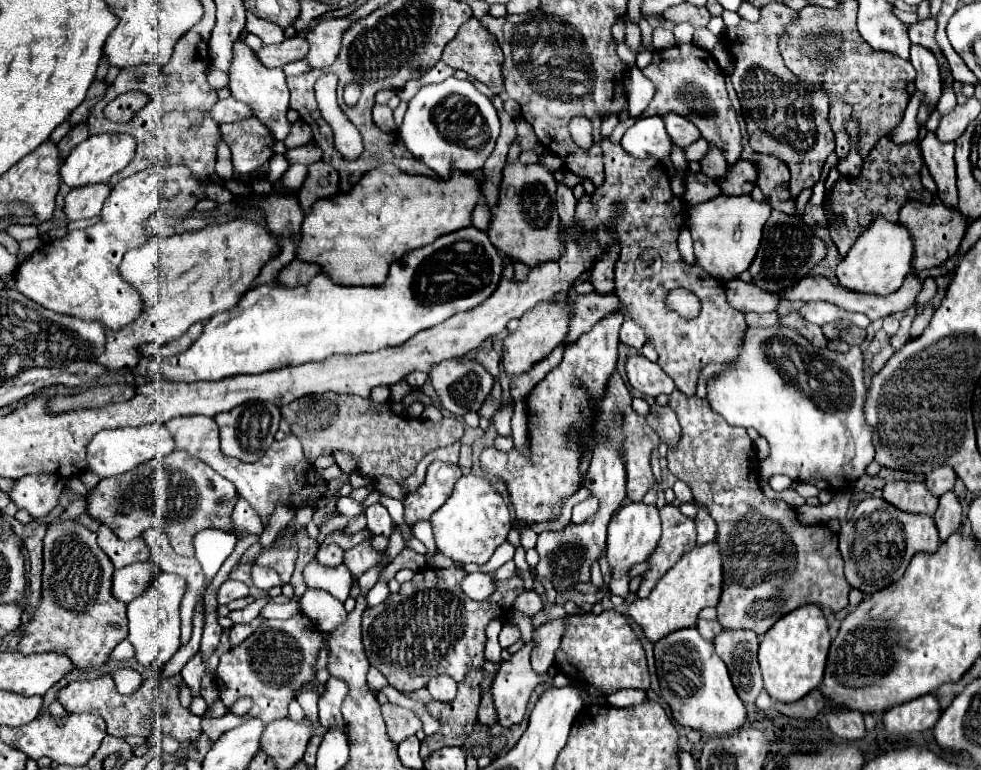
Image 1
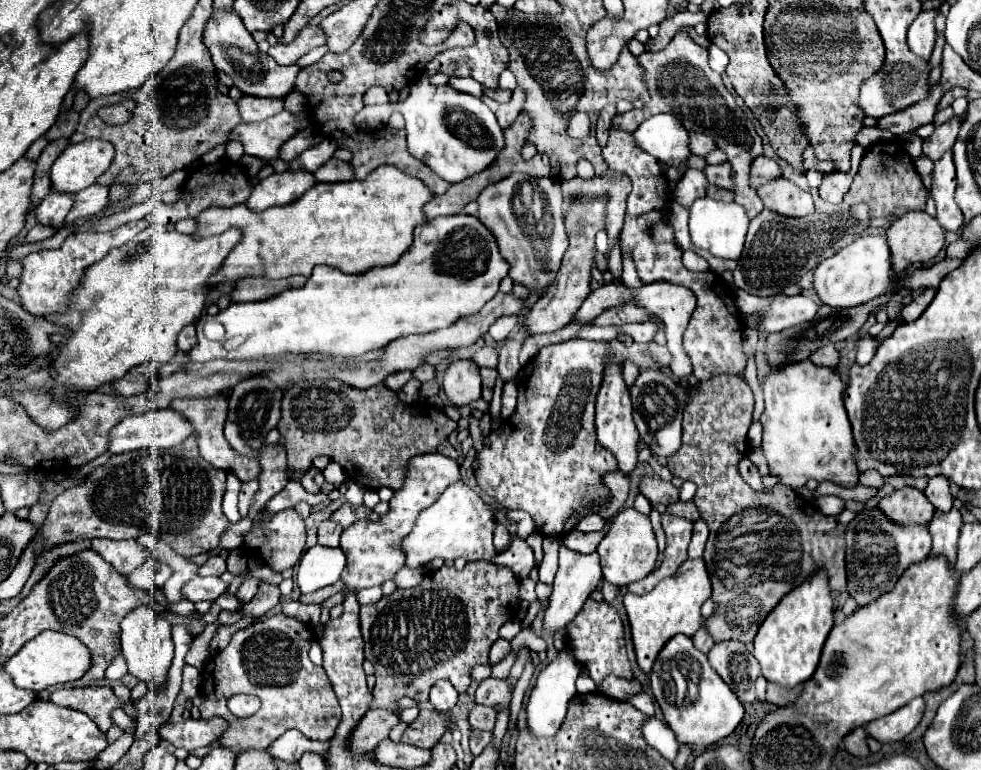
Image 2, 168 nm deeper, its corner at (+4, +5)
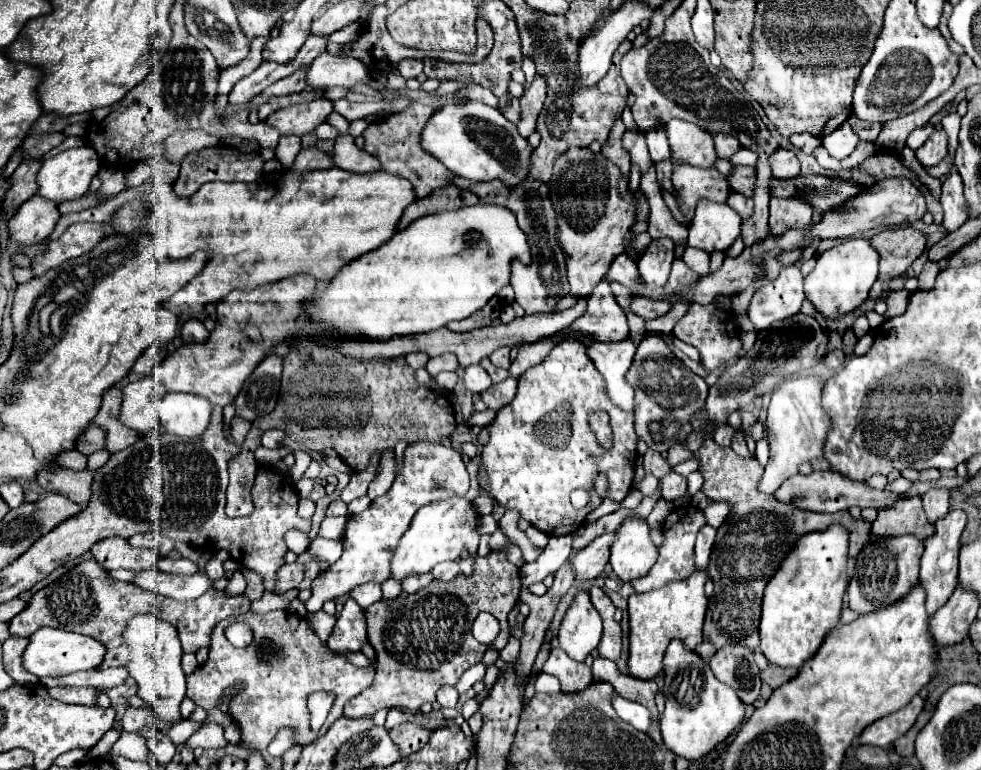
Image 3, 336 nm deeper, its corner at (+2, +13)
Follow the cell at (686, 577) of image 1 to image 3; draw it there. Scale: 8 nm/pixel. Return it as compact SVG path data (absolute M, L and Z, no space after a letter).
M695 568L693 576L685 580L673 580L671 584L661 586L659 590L651 590L645 594L633 594L629 598L629 624L631 624L631 646L629 646L629 674L641 680L655 678L661 672L663 654L673 638L679 638L687 644L687 648L695 650L695 646L703 640L703 618L707 610L707 598L703 594L703 586L709 580L705 570Z

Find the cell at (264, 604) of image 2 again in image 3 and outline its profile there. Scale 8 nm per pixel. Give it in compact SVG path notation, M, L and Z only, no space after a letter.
M285 564L277 570L277 580L275 580L275 594L283 594L287 590L293 590L299 586L303 578L303 564Z

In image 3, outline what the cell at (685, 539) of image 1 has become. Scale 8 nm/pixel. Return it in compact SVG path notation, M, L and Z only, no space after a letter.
M681 506L675 508L663 524L663 534L665 534L665 542L659 548L659 558L655 562L655 566L649 570L647 576L643 576L641 580L631 580L631 586L635 588L635 592L649 592L655 588L661 588L663 584L671 582L671 580L681 580L691 576L693 568L695 568L695 560L693 560L693 544L695 544L695 534L699 532L699 528L705 524L705 516L699 508L695 506Z

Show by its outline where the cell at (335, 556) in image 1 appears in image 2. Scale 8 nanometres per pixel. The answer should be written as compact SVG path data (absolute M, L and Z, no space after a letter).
M329 518L329 520L323 520L321 526L319 526L319 532L317 532L319 544L339 546L339 536L341 536L341 532L343 532L343 528L341 528L337 522L333 522L331 518Z

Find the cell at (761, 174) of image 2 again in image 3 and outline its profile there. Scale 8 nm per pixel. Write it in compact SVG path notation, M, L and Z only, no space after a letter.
M781 150L773 152L773 156L769 158L771 164L771 174L773 178L795 178L799 176L799 160L795 156L795 152L791 150Z

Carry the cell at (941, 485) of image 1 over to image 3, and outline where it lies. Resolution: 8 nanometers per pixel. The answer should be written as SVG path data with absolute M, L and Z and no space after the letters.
M931 488L921 498L929 522L935 522L949 512L949 488Z

